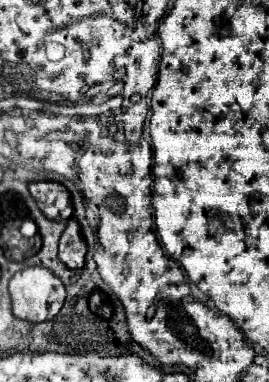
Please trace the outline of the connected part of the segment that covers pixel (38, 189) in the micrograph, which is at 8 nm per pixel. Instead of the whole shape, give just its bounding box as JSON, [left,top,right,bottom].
[28,180,74,222]

